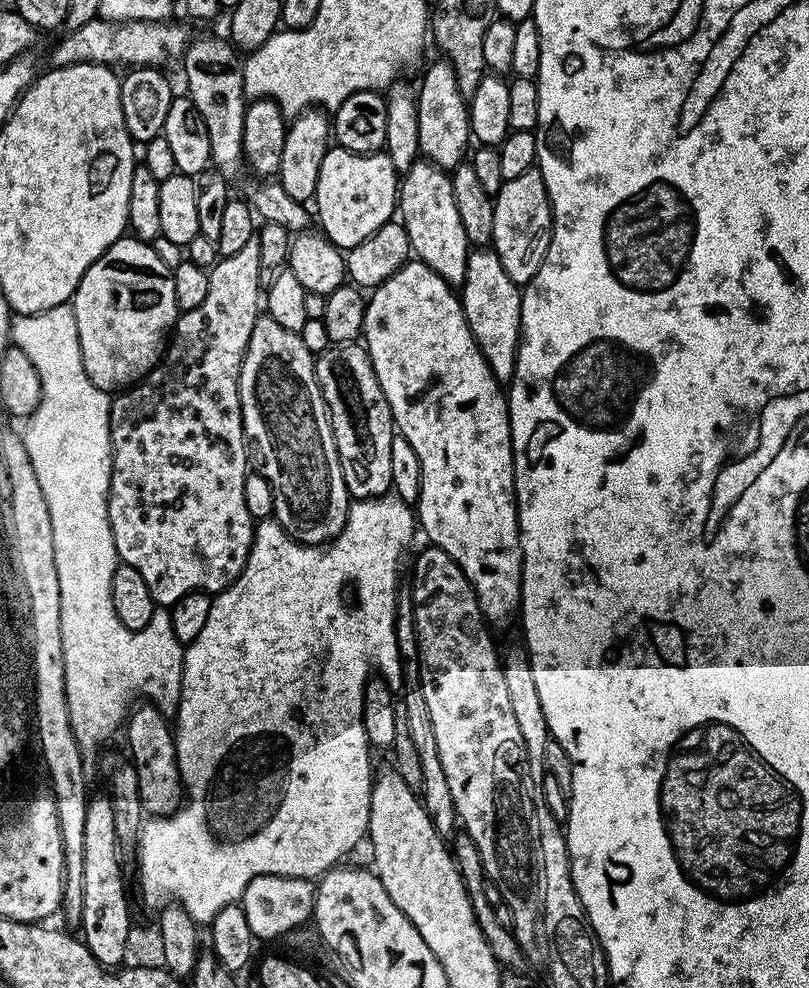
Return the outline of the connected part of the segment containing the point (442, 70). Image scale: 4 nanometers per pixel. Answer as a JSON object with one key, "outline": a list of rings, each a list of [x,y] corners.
{"outline":[[[443,58],[437,61],[437,64],[432,64],[425,70],[424,77],[421,78],[420,84],[418,83],[416,94],[418,146],[423,159],[429,160],[431,164],[437,164],[439,168],[451,170],[465,163],[470,152],[469,101],[458,90],[458,78],[451,64]]]}

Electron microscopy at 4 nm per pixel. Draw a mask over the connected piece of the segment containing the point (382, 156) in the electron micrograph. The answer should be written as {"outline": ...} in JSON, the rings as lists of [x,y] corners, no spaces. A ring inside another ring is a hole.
{"outline":[[[339,146],[329,147],[326,158],[322,158],[322,170],[318,170],[318,190],[314,197],[314,216],[320,219],[319,231],[327,236],[330,243],[341,250],[358,246],[374,230],[389,223],[398,208],[398,173],[394,162],[383,151],[373,152],[371,156],[363,156]]]}

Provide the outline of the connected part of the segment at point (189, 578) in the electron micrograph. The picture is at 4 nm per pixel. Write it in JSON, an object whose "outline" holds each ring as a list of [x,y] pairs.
{"outline":[[[253,238],[250,242],[246,242],[245,248],[238,250],[238,254],[217,259],[215,266],[210,269],[208,277],[210,278],[210,290],[206,290],[206,299],[199,306],[194,306],[194,310],[180,312],[177,315],[175,325],[170,333],[170,343],[163,353],[160,363],[140,383],[121,391],[112,400],[112,409],[108,412],[110,414],[110,442],[112,443],[112,477],[108,487],[108,517],[110,518],[110,530],[114,538],[116,555],[123,563],[134,566],[134,570],[138,570],[138,574],[142,574],[146,586],[150,589],[152,601],[158,606],[174,605],[191,592],[215,594],[223,588],[229,588],[238,578],[238,574],[242,574],[252,545],[254,521],[250,510],[246,510],[246,497],[242,491],[242,486],[250,471],[250,465],[248,465],[250,448],[246,443],[244,423],[242,422],[240,371],[244,354],[248,350],[250,334],[254,334],[254,322],[262,312],[262,289],[258,278],[258,242],[256,239]]]}

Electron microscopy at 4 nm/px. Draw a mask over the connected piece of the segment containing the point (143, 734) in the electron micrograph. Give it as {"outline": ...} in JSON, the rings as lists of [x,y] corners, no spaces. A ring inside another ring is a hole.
{"outline":[[[155,706],[131,709],[126,720],[128,728],[128,748],[132,751],[131,763],[136,765],[140,798],[144,801],[144,811],[148,814],[171,814],[181,807],[182,785],[180,771],[176,765],[176,741],[173,729],[166,721],[165,713]]]}

